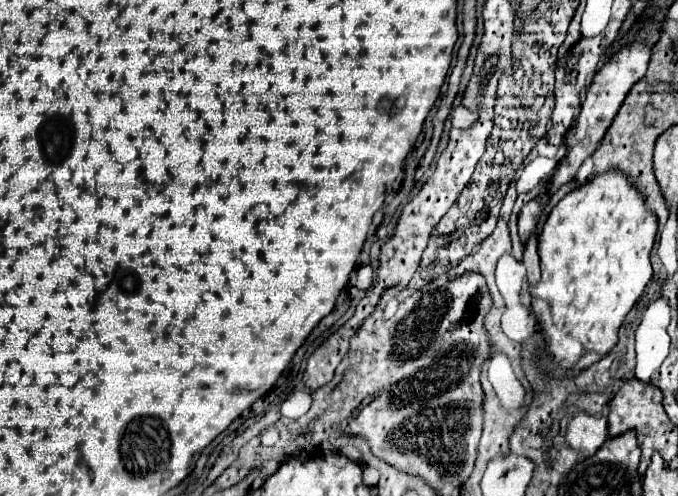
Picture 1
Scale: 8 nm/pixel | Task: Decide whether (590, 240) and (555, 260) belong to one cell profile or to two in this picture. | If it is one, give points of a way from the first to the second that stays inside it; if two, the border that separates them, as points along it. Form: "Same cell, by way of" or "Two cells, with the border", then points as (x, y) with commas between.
Same cell, by way of (575, 252)

